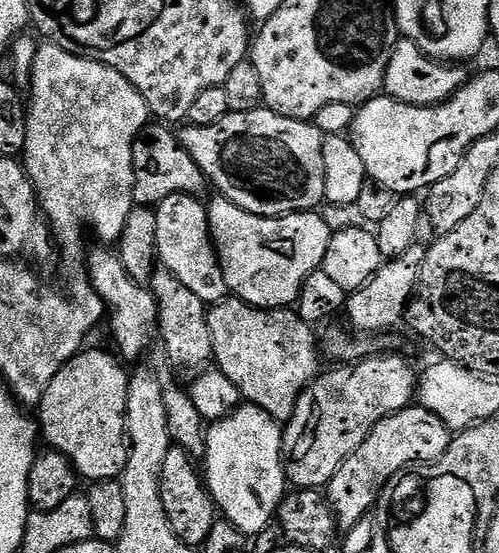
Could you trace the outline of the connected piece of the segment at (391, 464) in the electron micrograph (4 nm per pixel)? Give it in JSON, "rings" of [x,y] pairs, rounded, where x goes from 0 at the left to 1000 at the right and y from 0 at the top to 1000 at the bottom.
{"rings":[[[822,732],[760,761],[760,769],[743,776],[735,797],[727,797],[727,805],[719,805],[687,841],[679,841],[679,855],[671,855],[659,872],[655,901],[677,955],[685,962],[711,957],[711,949],[754,919],[764,888],[778,873],[790,872],[822,841],[874,837],[888,819],[896,819],[902,792],[900,772],[888,769],[872,747],[842,732]]]}

